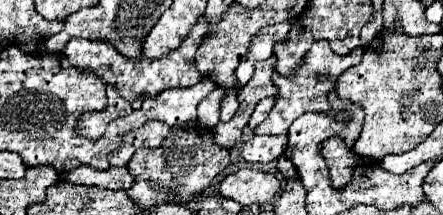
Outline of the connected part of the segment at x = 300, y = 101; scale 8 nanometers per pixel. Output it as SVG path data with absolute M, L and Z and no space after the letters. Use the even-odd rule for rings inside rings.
M318 40L312 44L312 48L306 52L302 64L294 70L292 76L282 76L280 72L274 70L272 80L278 88L278 94L274 96L274 108L270 110L268 118L258 126L258 130L254 130L254 134L286 134L290 124L304 112L330 112L328 108L328 92L336 88L336 80L338 76L358 64L358 60L362 60L362 46L354 48L354 52L348 52L346 56L338 56L336 52L332 52L332 48L326 44L326 40Z

